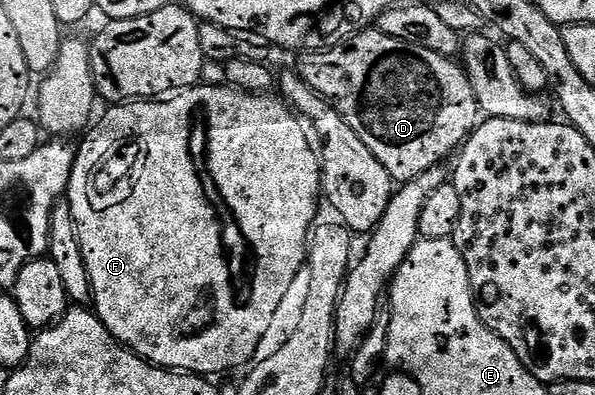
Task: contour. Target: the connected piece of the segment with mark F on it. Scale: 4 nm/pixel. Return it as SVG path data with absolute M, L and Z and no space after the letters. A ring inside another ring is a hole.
M230 85L203 86L188 87L158 101L128 101L108 106L106 108L108 111L100 117L99 124L97 119L94 126L82 136L83 144L78 144L65 199L71 204L81 253L85 257L85 269L89 269L93 310L105 325L105 329L109 329L109 333L117 342L157 367L166 367L180 373L215 377L211 375L231 371L242 363L250 364L256 358L255 350L258 349L259 342L266 337L267 330L270 329L283 298L290 293L299 271L301 275L304 270L312 228L317 223L315 214L319 211L319 199L321 203L323 172L318 150L313 146L312 136L304 120L296 115L282 98L271 93L241 91ZM131 131L143 137L149 149L149 161L143 163L147 167L147 175L141 179L137 179L137 175L127 171L125 167L107 167L109 147L117 143L119 137L125 137ZM103 155L105 161L101 161L101 167L97 167L95 173L89 177L93 165L97 165ZM119 171L123 173L121 179L117 179Z

